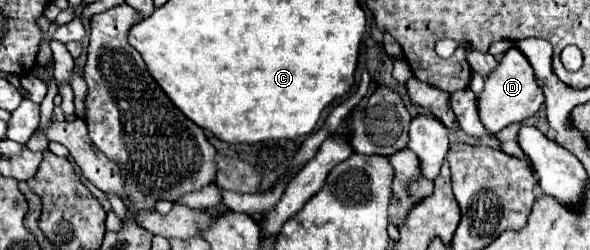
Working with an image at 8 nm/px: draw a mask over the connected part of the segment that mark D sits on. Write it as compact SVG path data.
M510 48L504 58L500 60L498 68L494 70L492 78L488 78L482 96L478 98L478 112L480 112L480 122L490 130L490 132L500 132L502 128L522 122L530 118L532 114L538 112L538 108L544 104L544 92L540 84L536 82L534 70L528 62L528 58L518 50Z

